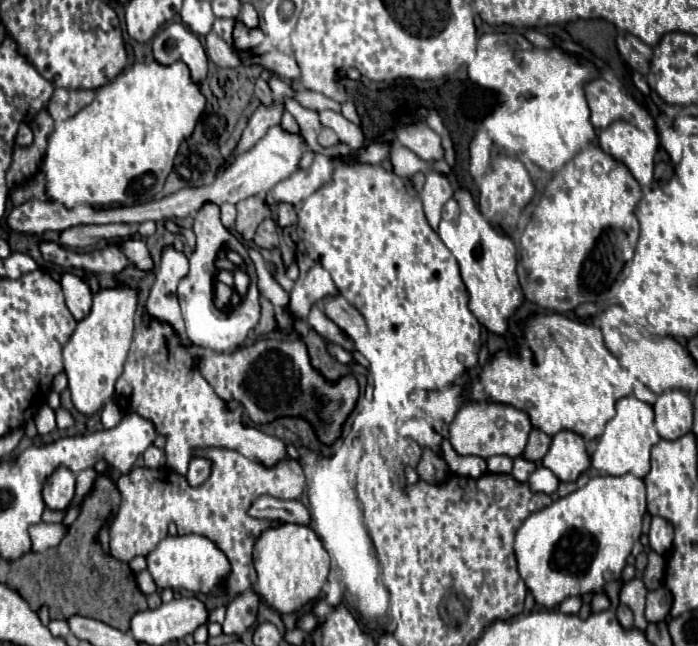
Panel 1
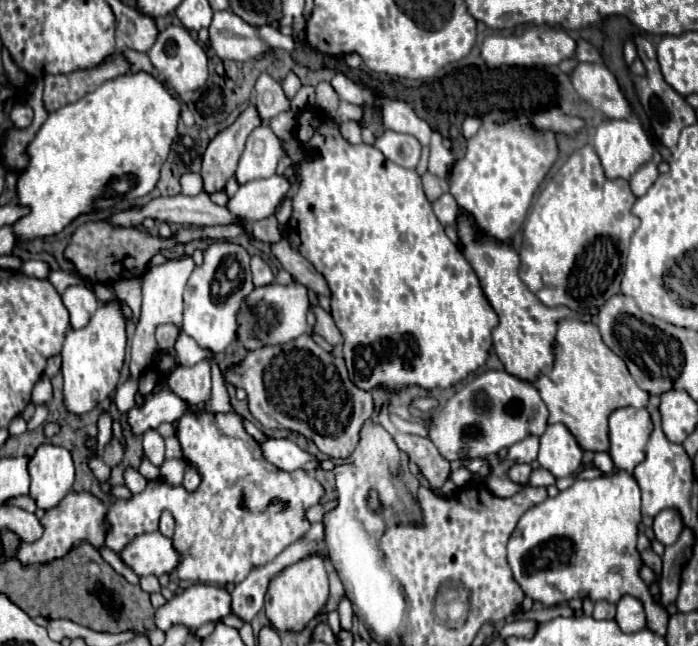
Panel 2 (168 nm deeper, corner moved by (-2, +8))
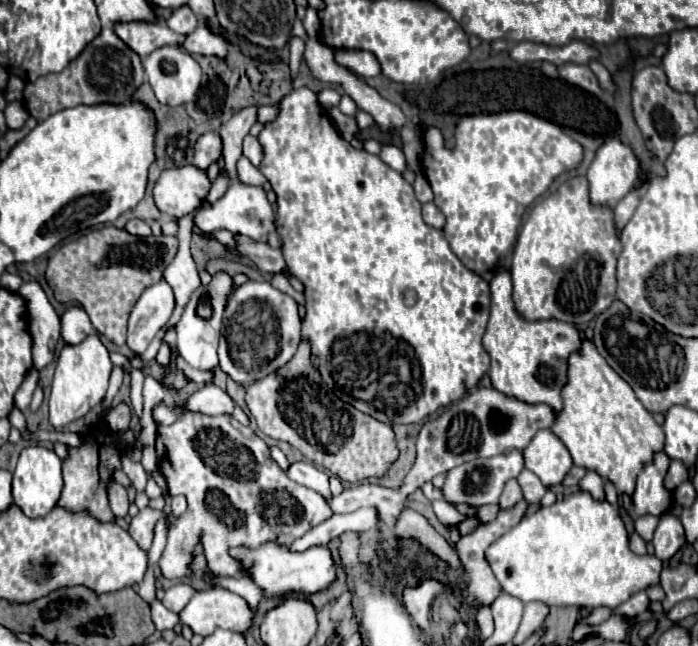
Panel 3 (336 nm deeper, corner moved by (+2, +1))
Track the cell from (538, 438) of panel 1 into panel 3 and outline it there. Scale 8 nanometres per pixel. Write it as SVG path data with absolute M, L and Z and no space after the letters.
M510 450L508 454L498 454L492 458L476 458L472 462L462 464L462 466L456 466L454 470L448 472L446 484L442 488L444 498L448 502L454 502L454 504L470 504L470 506L482 506L482 504L498 502L506 480L518 478L522 468L524 468L522 450Z

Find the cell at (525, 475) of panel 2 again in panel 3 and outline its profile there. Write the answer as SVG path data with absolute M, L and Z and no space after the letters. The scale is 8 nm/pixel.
M508 480L504 486L504 492L500 496L500 508L512 508L516 502L522 500L522 488L518 484L518 480Z

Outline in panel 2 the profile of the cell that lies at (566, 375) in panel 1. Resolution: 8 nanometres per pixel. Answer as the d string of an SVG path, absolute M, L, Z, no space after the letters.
M572 319L560 321L554 355L556 381L550 377L542 377L534 383L544 403L548 405L548 423L564 423L584 451L608 451L610 413L620 407L648 407L650 395L636 385L632 375L628 373L626 363L606 347L594 323L582 323Z

